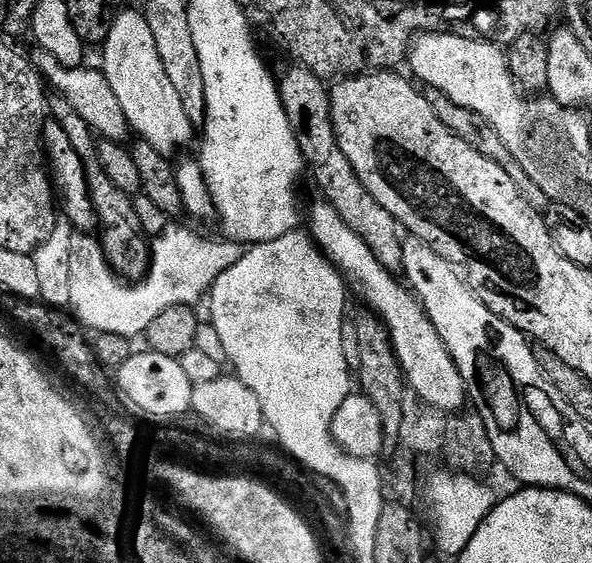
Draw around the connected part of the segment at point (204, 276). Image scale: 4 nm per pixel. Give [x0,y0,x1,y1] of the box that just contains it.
[70,223,252,339]

